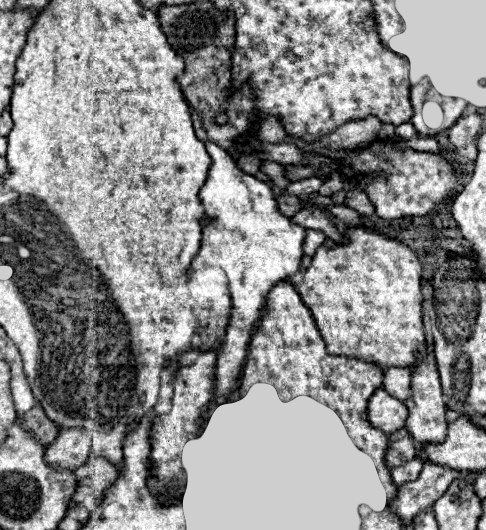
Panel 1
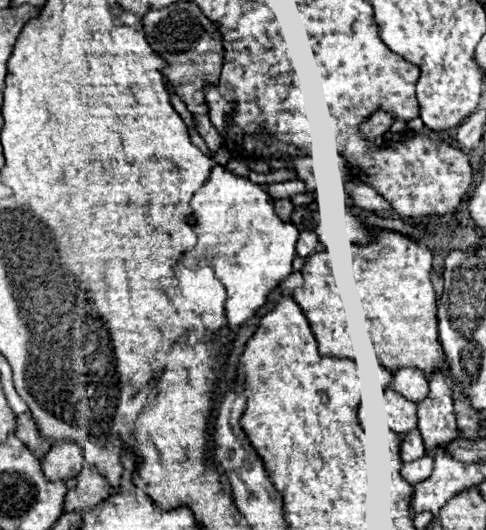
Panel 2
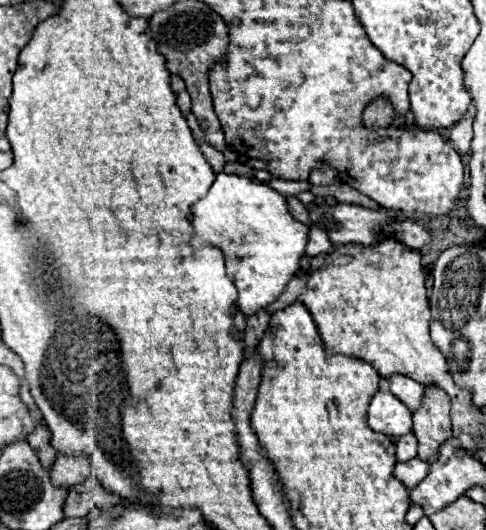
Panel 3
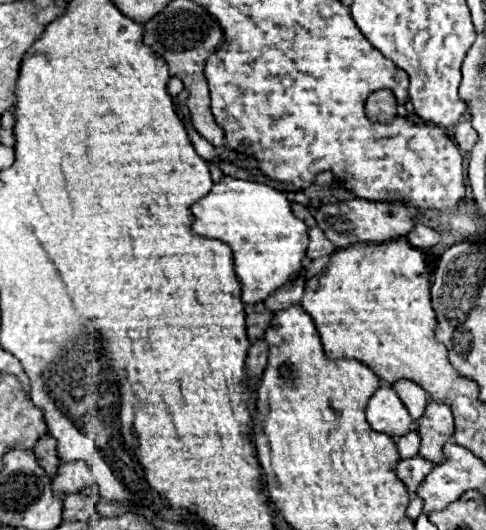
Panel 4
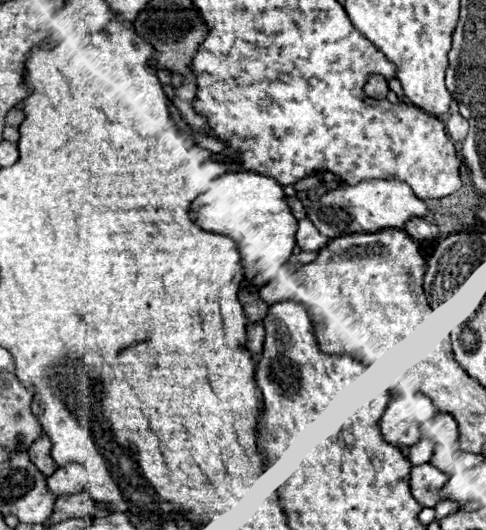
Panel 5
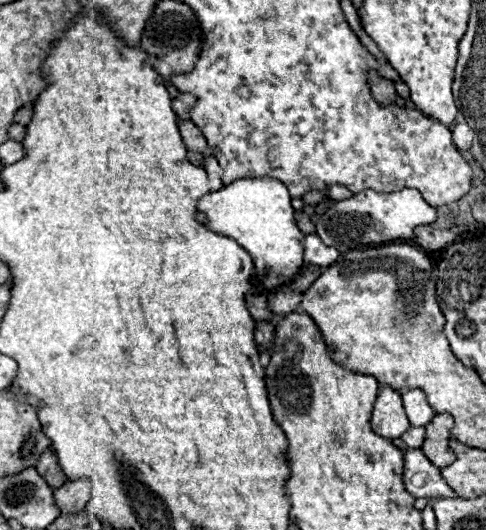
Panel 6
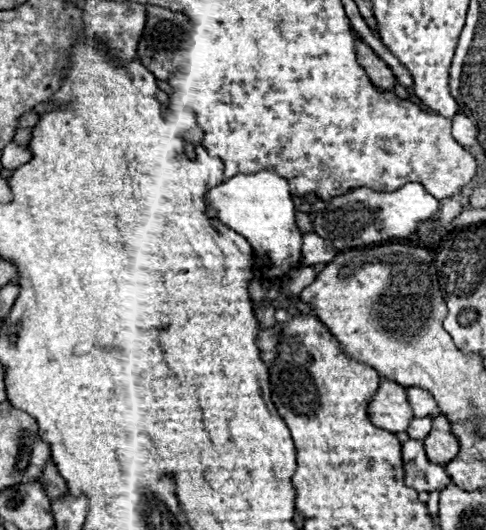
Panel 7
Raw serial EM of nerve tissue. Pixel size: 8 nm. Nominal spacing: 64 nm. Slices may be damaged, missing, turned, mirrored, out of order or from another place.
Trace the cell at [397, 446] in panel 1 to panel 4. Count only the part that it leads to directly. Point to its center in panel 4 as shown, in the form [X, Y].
[408, 446]

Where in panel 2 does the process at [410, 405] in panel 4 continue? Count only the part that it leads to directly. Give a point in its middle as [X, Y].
[411, 382]

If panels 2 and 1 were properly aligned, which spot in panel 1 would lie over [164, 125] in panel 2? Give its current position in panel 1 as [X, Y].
[171, 124]

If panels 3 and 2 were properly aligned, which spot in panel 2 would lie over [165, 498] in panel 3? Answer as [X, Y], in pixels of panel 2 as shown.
[156, 500]

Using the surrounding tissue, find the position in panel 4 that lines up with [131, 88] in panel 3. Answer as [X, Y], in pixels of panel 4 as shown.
[131, 88]

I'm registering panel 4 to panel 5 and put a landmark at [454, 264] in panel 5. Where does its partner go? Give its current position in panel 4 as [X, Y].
[462, 273]

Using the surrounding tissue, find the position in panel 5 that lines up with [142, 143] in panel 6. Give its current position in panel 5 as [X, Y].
[141, 142]

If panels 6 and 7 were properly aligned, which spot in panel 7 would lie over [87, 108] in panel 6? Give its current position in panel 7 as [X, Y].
[86, 114]

